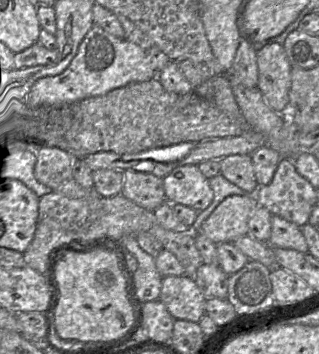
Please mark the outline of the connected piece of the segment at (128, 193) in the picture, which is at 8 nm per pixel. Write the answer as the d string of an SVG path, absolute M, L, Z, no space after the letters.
M134 169L124 171L124 184L120 194L137 206L153 212L166 202L163 178Z

